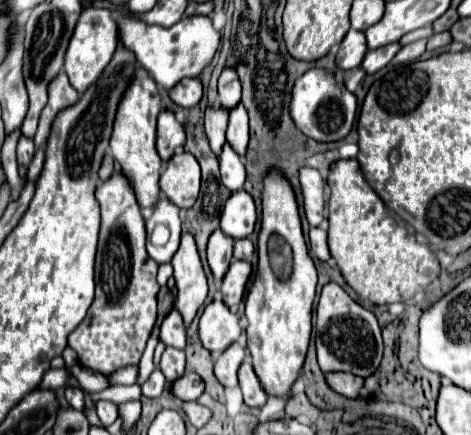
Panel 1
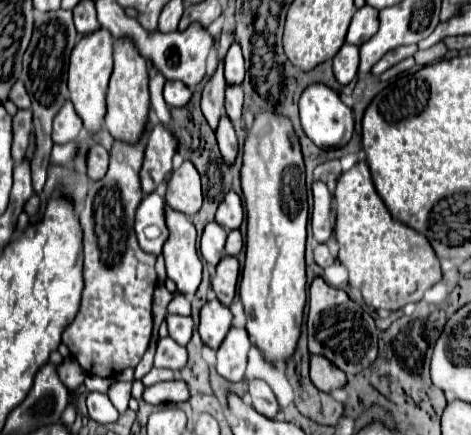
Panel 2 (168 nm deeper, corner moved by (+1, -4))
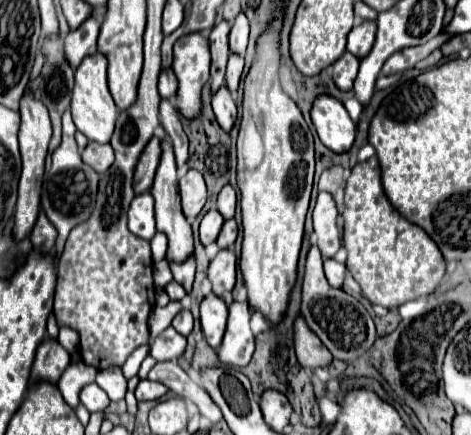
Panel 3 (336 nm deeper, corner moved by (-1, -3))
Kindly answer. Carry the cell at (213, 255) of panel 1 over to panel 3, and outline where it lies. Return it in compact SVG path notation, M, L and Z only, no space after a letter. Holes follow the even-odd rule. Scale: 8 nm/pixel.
M211 207L211 209L205 213L203 221L201 221L201 229L199 229L201 243L203 243L203 245L209 245L209 243L213 243L213 241L217 239L217 235L219 235L219 231L221 231L223 223L225 223L223 215L219 215L219 211Z

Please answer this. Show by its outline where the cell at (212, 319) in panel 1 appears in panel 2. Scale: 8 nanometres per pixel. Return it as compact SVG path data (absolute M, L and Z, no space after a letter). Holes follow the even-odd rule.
M211 300L201 308L201 320L199 320L199 334L203 344L217 350L221 342L225 340L227 332L231 330L233 314L229 308L225 308L219 300Z

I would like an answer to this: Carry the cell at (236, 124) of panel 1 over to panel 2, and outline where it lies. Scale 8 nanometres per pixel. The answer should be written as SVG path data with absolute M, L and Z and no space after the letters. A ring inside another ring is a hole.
M239 86L227 88L227 92L225 92L225 110L227 110L227 116L229 116L229 120L233 124L237 120L241 120L241 114L243 114L243 90Z

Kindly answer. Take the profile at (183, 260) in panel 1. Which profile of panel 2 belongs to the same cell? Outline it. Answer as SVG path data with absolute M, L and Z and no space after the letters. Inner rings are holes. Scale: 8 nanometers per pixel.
M165 208L165 220L169 228L169 240L163 248L163 258L167 266L167 276L177 284L177 290L193 298L201 284L201 260L197 252L197 232L191 220Z

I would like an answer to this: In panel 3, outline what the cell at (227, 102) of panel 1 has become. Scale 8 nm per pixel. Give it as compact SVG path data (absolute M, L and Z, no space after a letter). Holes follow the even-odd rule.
M239 13L231 25L231 33L229 33L229 45L231 51L239 51L245 53L247 47L247 37L249 37L249 21L243 13Z

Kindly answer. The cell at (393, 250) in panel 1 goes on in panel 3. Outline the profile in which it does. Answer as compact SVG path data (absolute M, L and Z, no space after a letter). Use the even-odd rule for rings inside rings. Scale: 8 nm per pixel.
M377 157L357 163L345 185L345 249L347 269L361 285L363 295L377 305L395 309L411 299L435 291L445 275L445 259L433 239L401 217L383 193Z

